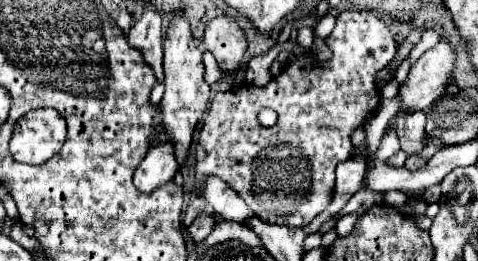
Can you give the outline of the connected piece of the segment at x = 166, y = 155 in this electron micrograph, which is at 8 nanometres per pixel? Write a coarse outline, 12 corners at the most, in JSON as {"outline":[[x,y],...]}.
{"outline":[[174,143],[150,147],[134,171],[140,191],[170,181],[178,171]]}

